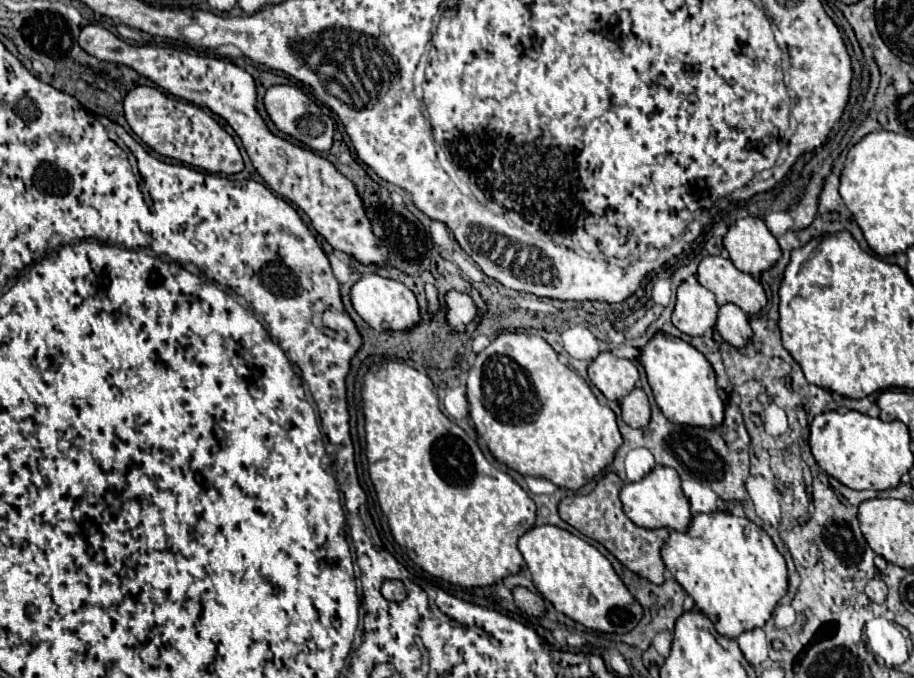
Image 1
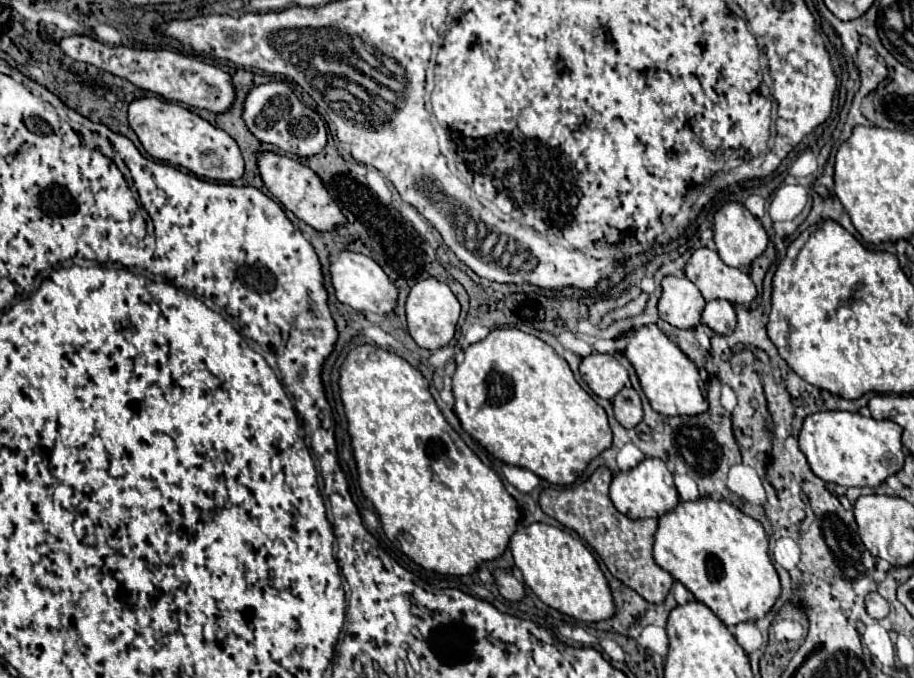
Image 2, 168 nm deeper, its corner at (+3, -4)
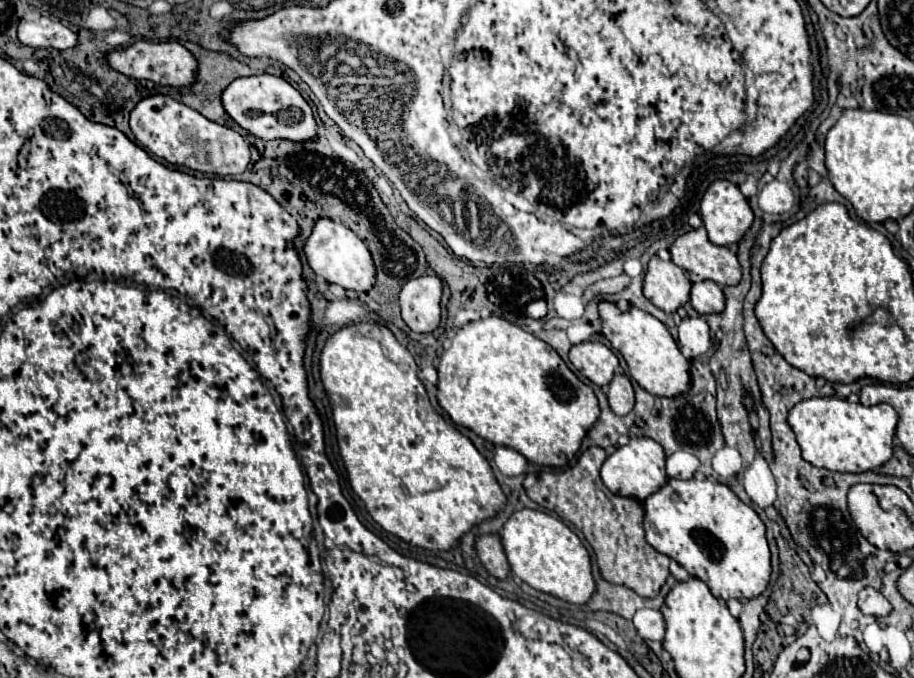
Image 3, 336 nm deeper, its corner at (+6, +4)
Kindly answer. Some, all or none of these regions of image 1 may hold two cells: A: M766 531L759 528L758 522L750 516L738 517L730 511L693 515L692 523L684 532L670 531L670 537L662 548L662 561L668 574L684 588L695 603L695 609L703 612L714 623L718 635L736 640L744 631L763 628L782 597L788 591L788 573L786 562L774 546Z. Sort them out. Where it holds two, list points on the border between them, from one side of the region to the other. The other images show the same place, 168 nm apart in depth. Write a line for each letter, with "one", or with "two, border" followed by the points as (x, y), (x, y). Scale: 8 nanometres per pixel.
A: one

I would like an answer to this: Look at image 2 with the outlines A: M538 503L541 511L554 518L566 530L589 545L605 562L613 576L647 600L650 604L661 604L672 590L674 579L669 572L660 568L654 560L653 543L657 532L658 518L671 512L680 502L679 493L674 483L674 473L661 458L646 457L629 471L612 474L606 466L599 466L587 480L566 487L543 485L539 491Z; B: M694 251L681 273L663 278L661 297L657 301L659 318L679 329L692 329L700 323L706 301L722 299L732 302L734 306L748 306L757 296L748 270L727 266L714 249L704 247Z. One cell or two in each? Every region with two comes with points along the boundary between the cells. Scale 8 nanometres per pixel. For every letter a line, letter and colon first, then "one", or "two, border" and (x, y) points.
A: two, border (614, 474), (608, 488), (608, 496), (612, 503), (632, 519), (657, 519)
B: two, border (683, 272), (698, 289), (705, 301)

